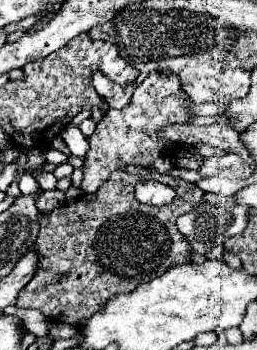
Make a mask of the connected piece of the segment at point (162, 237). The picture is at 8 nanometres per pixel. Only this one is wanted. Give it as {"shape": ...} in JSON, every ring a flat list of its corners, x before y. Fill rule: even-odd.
{"shape":[[118,170,98,192,82,194,76,202,40,214,40,236,32,246,38,254,36,274,18,294,16,306,38,308,54,322,82,328,82,318,86,324,94,312,106,306,110,296,132,292,138,284,162,276,168,268,190,262,188,254,192,248,178,232,176,218,198,208,202,196,204,192,196,184,180,178,170,178,160,172,142,178],[150,178,172,180,172,188,176,190,172,204,154,208,134,198,138,180]]}

